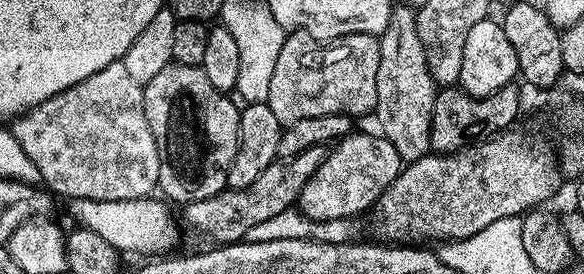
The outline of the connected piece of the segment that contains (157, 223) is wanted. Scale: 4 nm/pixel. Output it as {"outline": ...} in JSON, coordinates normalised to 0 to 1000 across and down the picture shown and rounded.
{"outline":[[[252,719],[233,730],[144,730],[122,726],[120,770],[135,799],[139,825],[158,850],[171,850],[185,894],[192,894],[204,923],[224,916],[229,931],[247,938],[277,938],[305,887],[303,796],[291,788],[293,759],[276,723]]]}

